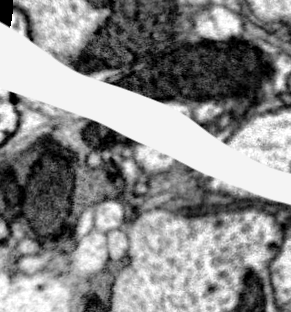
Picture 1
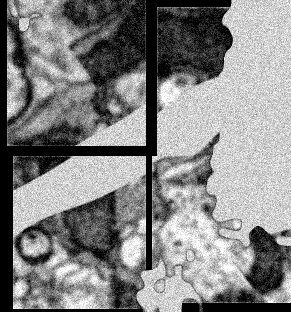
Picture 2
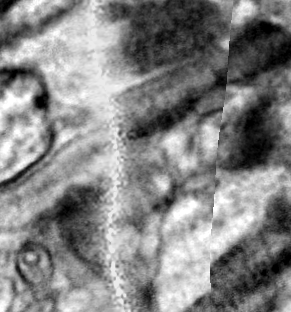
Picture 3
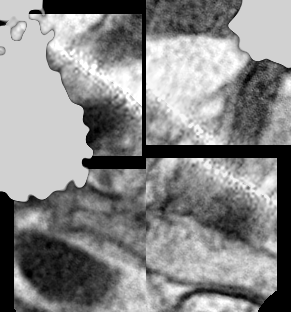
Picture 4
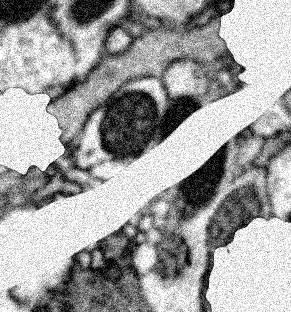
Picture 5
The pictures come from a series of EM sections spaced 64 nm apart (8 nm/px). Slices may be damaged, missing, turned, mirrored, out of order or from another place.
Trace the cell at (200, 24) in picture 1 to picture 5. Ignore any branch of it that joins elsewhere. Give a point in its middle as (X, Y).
(117, 42)

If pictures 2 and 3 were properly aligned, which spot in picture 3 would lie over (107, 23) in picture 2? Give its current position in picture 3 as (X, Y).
(151, 77)

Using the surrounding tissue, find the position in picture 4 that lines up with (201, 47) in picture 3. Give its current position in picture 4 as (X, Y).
(62, 244)

